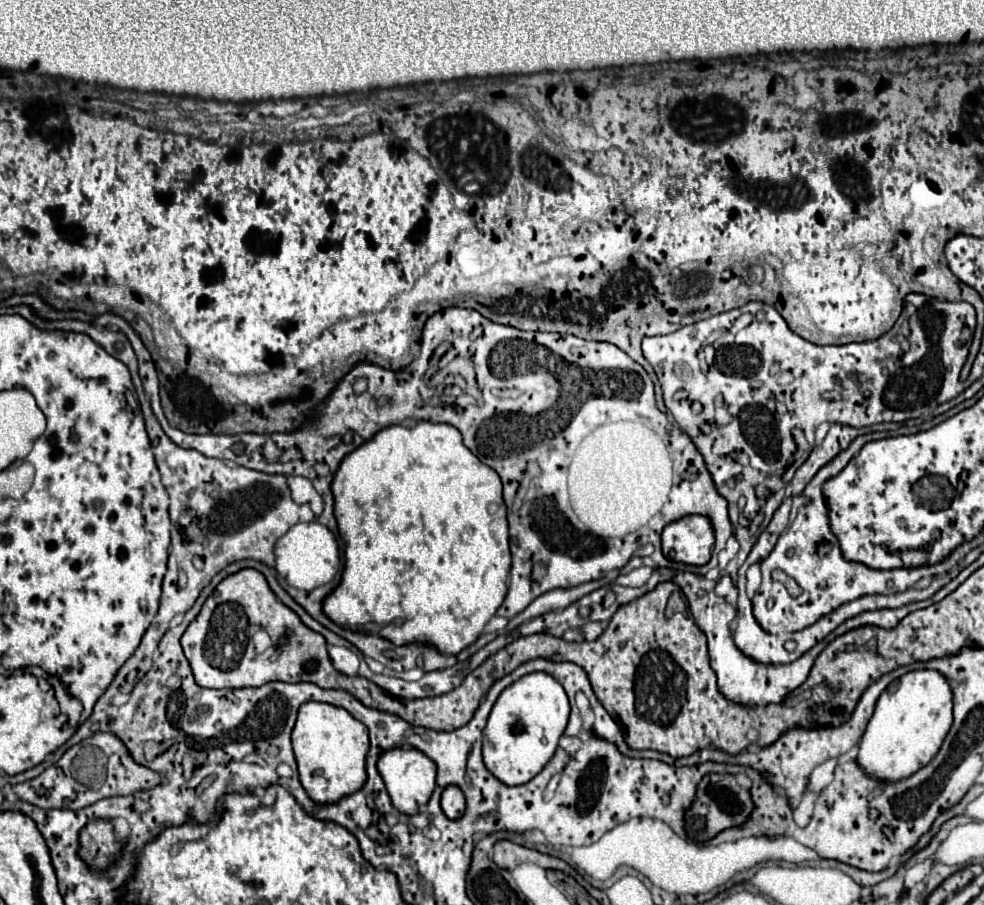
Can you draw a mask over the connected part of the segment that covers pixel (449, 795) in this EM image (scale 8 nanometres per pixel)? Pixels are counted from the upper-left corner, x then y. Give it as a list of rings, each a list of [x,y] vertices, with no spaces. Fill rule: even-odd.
[[[448,785],[442,793],[442,809],[448,819],[458,819],[464,813],[464,793],[458,785]]]

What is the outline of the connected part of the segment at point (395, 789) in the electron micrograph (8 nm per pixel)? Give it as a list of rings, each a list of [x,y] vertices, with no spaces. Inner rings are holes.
[[[394,747],[388,749],[386,753],[380,755],[378,759],[378,771],[384,779],[384,785],[388,789],[388,795],[392,799],[392,805],[404,813],[404,815],[414,815],[420,811],[420,807],[424,807],[436,787],[434,779],[436,779],[436,763],[426,757],[422,751],[414,749],[414,747]]]

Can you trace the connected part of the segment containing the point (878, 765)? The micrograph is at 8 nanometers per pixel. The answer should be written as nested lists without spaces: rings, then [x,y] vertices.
[[[918,669],[892,681],[876,703],[876,711],[860,739],[858,765],[872,777],[898,781],[928,765],[938,753],[952,725],[952,689],[948,679],[934,669]]]

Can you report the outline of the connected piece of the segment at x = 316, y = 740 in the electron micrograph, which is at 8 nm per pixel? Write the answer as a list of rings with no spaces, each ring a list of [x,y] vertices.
[[[318,701],[304,703],[292,731],[292,747],[298,763],[300,783],[306,793],[316,803],[326,805],[358,791],[366,781],[368,745],[366,725],[354,719],[346,709]]]

